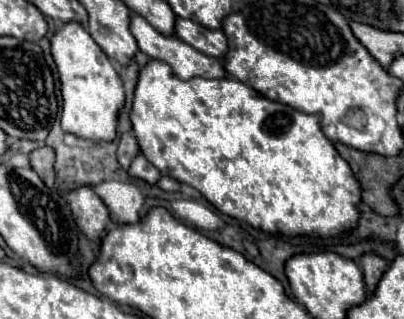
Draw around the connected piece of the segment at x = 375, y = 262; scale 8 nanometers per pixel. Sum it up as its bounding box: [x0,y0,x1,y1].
[358,254,388,290]

